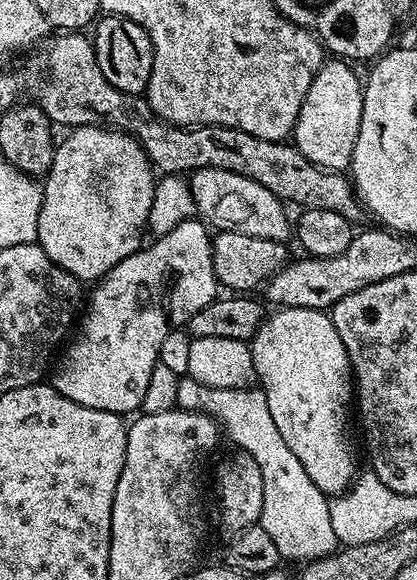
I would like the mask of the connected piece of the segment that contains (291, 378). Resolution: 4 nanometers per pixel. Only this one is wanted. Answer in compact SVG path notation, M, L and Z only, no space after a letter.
M280 307L275 311L277 313L264 326L261 324L255 330L250 341L252 362L256 368L256 381L258 385L264 388L261 389L262 395L270 407L270 419L274 419L274 427L278 427L282 439L286 439L286 443L294 451L294 455L298 455L302 467L306 467L306 475L310 475L310 479L314 479L314 483L324 494L335 495L342 493L349 487L354 477L354 470L352 471L352 445L348 442L348 405L350 409L350 398L354 393L354 370L348 363L348 352L334 327L331 316L327 312L319 309L292 309L289 307Z

